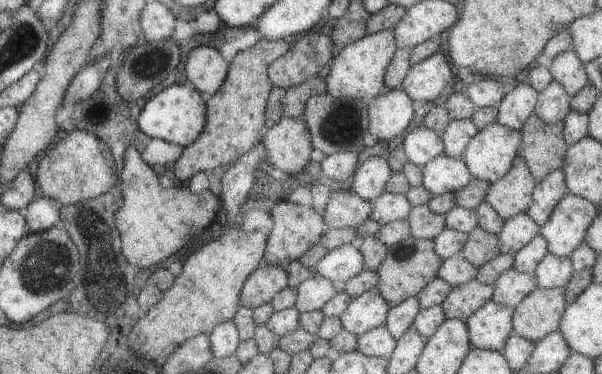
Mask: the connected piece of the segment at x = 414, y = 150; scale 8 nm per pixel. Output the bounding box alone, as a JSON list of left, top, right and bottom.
[400,126,443,167]

